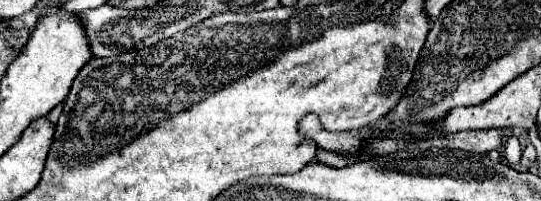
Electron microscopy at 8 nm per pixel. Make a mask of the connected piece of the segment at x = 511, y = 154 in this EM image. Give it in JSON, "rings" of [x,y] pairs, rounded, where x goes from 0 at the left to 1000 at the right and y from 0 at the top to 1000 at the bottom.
{"rings":[[[941,682],[937,711],[933,711],[933,791],[945,831],[956,831],[959,801],[963,801],[963,731],[959,731],[959,701],[956,682]]]}

